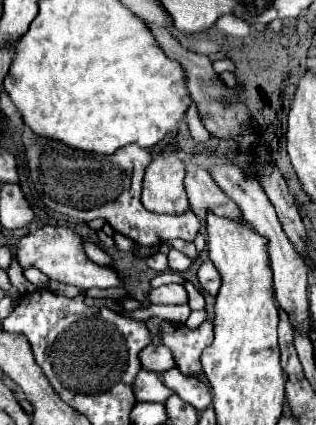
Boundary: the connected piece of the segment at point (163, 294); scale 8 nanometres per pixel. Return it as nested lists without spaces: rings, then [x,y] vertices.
[[[167,284],[161,288],[153,288],[151,302],[153,304],[185,304],[187,292],[183,284]]]

